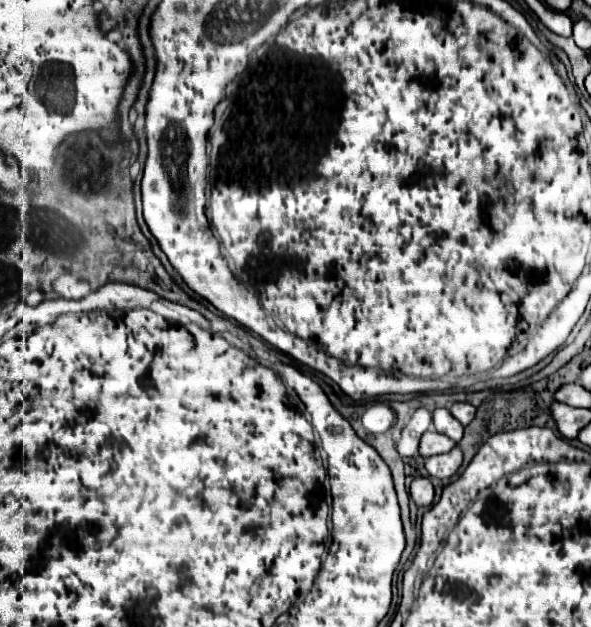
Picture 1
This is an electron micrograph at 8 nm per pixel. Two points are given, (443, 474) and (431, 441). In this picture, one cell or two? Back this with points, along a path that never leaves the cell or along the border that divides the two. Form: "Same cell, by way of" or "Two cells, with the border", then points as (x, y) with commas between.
Two cells, with the border (424, 459), (429, 458), (430, 456), (437, 456), (438, 454), (445, 454), (446, 452), (451, 452), (452, 448), (454, 448), (456, 444)

